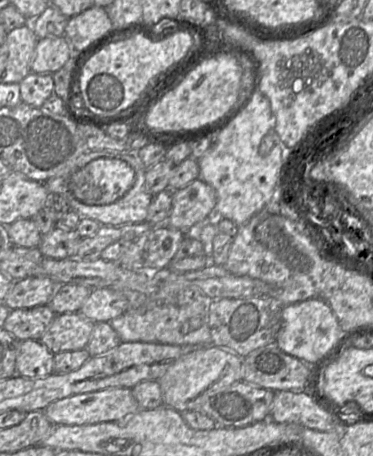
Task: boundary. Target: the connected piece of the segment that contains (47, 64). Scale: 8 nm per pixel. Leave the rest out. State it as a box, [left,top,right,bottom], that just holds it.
[31,35,74,73]

